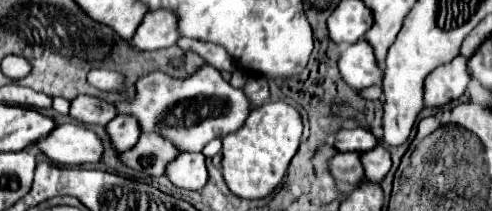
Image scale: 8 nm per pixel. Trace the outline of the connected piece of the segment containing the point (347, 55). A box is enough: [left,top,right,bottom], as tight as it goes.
[338,39,382,91]

